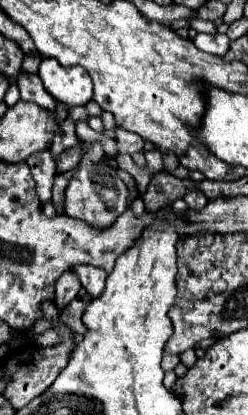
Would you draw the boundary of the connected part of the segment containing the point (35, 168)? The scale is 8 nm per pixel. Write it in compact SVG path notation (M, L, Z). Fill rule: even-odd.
M43 151L39 155L31 155L27 159L27 165L31 167L31 175L37 183L39 201L45 205L47 201L51 201L51 189L53 189L53 181L55 181L55 175L57 175L55 161L53 161L49 151Z

